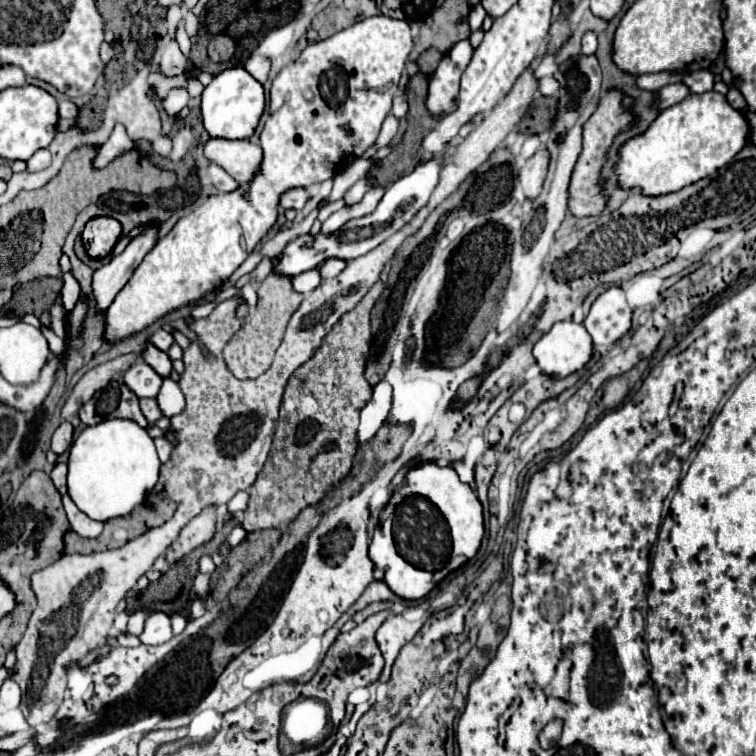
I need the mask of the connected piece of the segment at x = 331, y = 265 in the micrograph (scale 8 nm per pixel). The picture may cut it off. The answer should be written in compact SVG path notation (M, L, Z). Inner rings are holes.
M332 257L332 259L328 259L328 261L324 261L324 265L320 267L320 273L322 273L322 279L328 279L328 277L336 277L344 267L348 265L348 261L346 259L336 259L336 257Z

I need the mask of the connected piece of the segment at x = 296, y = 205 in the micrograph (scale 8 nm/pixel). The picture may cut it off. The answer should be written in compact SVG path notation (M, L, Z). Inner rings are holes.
M290 189L284 195L280 195L280 211L296 209L300 211L308 201L308 189Z

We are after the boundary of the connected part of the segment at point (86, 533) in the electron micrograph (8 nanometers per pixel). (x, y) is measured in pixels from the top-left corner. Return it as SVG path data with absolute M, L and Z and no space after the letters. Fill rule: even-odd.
M70 495L62 497L64 501L64 509L66 509L66 515L68 515L68 521L70 521L70 527L72 531L75 531L80 537L86 537L86 539L92 539L92 537L98 537L102 533L102 521L94 521L90 519L86 513L82 513L74 501L70 499Z

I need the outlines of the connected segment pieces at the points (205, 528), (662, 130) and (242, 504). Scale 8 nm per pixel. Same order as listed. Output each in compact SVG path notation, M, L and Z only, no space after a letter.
M208 505L198 517L194 517L180 533L180 537L166 551L168 563L180 561L188 551L194 551L202 543L210 541L216 529L216 507Z
M708 91L708 93L694 93L688 95L678 105L672 105L660 113L660 117L646 129L646 133L626 141L620 149L620 161L616 165L616 171L620 175L622 187L642 187L646 195L662 195L678 191L694 181L700 181L708 177L710 173L724 167L728 161L734 159L736 153L744 149L744 145L750 141L750 123L744 117L742 111L734 109L726 95Z
M238 491L238 493L230 499L230 503L228 503L228 511L230 511L232 515L242 513L242 511L248 507L248 499L250 499L250 495L248 495L246 491Z

